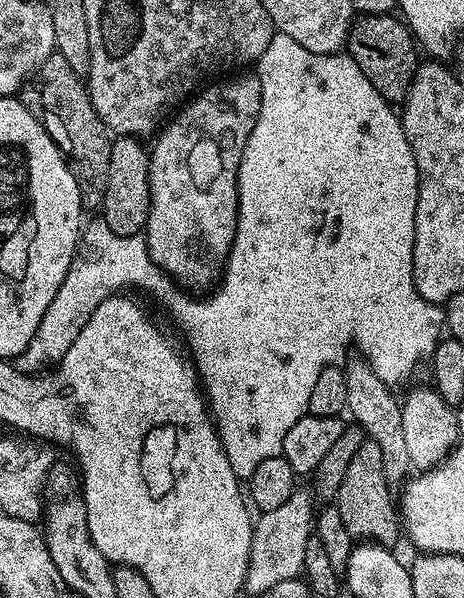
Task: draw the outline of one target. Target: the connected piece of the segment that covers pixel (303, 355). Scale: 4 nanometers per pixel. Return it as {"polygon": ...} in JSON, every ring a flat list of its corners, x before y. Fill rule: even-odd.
{"polygon":[[275,31,272,42,268,42,268,50,264,50,264,54,258,59,256,65,256,75,258,81,262,84,262,93,260,94,260,114,256,118,256,126,252,126,252,134,248,134,248,142,242,151,240,158,240,166,238,167,238,225,236,226,236,238,234,245,230,251,230,256,226,260,224,269,224,279,206,296,203,300,197,300,197,295,187,294,181,285,173,280,170,275,160,266,156,266,150,257,150,251,146,245,145,235,137,236,121,236,120,234,112,234,112,230,108,230,105,220,95,218,94,221,87,223,80,233,80,247,74,257,74,264,68,270,68,274,64,278,64,282,60,282,60,292,56,298,52,298,52,303,48,305,48,310,44,310,44,318,40,318,40,326,36,326,36,334,32,334,32,342,28,342,28,346,16,358,16,367,19,372,27,374,42,374,47,370,53,369,61,364,64,354,68,354,68,346,72,346,72,342,76,342,76,334,80,334,80,330,88,322,88,318,96,310,96,306,100,306,100,302,104,302,108,297,121,293,126,290,129,284,136,284,140,288,147,288,164,307,170,311,170,316,174,320,178,320,178,324,182,327,182,332,186,335,186,340,190,343,189,355,192,357,194,366,198,369,198,374,201,383,204,385,205,395,208,397,209,407,212,409,214,426,218,430,218,436,222,439,224,450,228,454,228,466,232,466,232,474,236,474,236,478,240,482,249,481,251,474,256,470,256,466,260,466,260,462,264,462,264,458,272,458,273,456,281,456,282,447,284,446,284,436,288,434,288,430,292,430,292,426,296,426,296,422,300,422,302,416,308,413,308,398,312,395,312,385,316,383,316,378,320,378,320,370,331,366,338,366,347,359,346,351,350,348,350,343,355,340,358,343,358,348,361,355,367,362,376,370,376,374,380,374,380,378,388,385,399,386,414,372,414,367,421,362,422,359,429,357,438,341,443,339,444,325,446,323,445,311,439,305,428,302,416,290,416,282,414,281,414,239,416,238,416,200,418,198,418,171,416,170,416,158,412,154,412,146,408,142,408,138,402,129,402,122,397,111,392,109,391,101,385,100,383,96,376,90,376,86,372,86,372,82,368,82,368,78,364,78,364,70,360,70,358,63,353,60,348,54,312,54,312,50,304,50,304,46,300,46,300,42,296,42,292,38,288,38,288,34,280,31]]}

